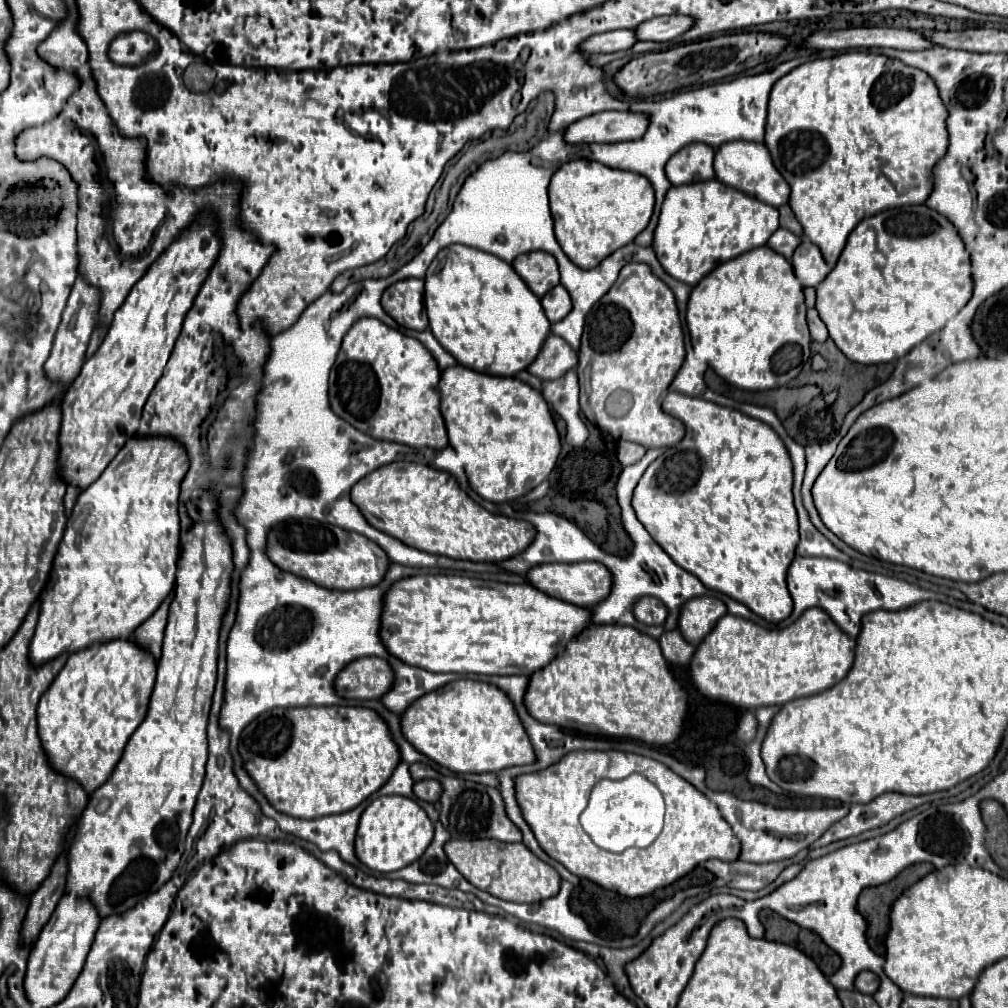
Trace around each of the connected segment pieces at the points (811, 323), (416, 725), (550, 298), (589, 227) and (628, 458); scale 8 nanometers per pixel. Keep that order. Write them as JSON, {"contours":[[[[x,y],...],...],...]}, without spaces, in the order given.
{"contours":[[[[808,309],[808,327],[810,327],[810,335],[812,335],[812,341],[818,341],[818,343],[824,343],[828,339],[828,331],[826,331],[826,325],[822,323],[822,319],[818,317],[816,309]]],[[[458,679],[422,695],[402,715],[402,733],[420,753],[454,773],[498,773],[536,759],[510,697],[490,683],[472,679]]],[[[558,285],[544,295],[542,297],[542,307],[544,307],[550,323],[562,321],[572,311],[572,299],[570,299],[568,291],[564,289],[564,285]]],[[[578,159],[564,163],[550,181],[550,211],[554,219],[554,233],[562,251],[582,269],[594,269],[602,259],[612,255],[616,249],[632,243],[638,233],[642,233],[654,211],[654,189],[650,181],[638,173],[628,173],[620,169],[610,169],[598,161]]],[[[622,441],[618,445],[618,461],[626,467],[626,465],[632,465],[636,461],[640,461],[646,453],[646,447],[638,445],[638,443],[630,443],[630,441]]]]}

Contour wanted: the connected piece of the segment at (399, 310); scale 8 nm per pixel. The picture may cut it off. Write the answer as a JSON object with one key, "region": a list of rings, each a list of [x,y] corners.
{"region":[[[402,279],[390,285],[382,295],[382,307],[400,327],[416,331],[428,329],[422,279]]]}

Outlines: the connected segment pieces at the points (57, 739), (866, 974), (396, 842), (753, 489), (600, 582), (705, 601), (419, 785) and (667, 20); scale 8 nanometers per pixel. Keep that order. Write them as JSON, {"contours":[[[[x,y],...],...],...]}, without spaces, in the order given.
{"contours":[[[[132,637],[114,639],[110,643],[96,643],[94,647],[72,653],[50,685],[50,691],[42,695],[42,703],[38,703],[38,733],[42,735],[42,745],[46,747],[46,755],[50,755],[52,767],[80,781],[88,793],[98,789],[112,775],[130,735],[144,721],[154,679],[154,655],[150,655],[150,651],[144,647],[134,645]]],[[[862,971],[862,973],[858,973],[858,977],[856,977],[856,989],[860,991],[860,993],[866,993],[866,995],[874,995],[876,991],[878,991],[878,987],[880,987],[880,981],[878,981],[878,977],[876,977],[876,973],[870,973],[870,971]]],[[[402,795],[376,797],[360,817],[356,833],[356,855],[372,871],[390,873],[420,859],[426,847],[432,843],[432,837],[434,823],[428,819],[426,811],[414,799]]],[[[670,391],[662,409],[686,425],[686,437],[662,453],[634,489],[632,507],[654,541],[708,589],[730,595],[770,623],[792,613],[786,571],[798,547],[792,459],[766,423],[700,397]]],[[[584,561],[584,563],[572,563],[572,565],[564,565],[564,563],[538,565],[528,571],[528,581],[538,589],[548,591],[548,595],[560,597],[562,601],[570,601],[580,607],[594,607],[602,599],[606,599],[606,595],[610,595],[612,591],[610,569],[606,569],[602,563],[596,563],[596,561]]],[[[696,597],[682,607],[680,633],[688,643],[700,645],[708,631],[712,631],[718,619],[726,613],[728,609],[718,597]]],[[[424,779],[424,781],[416,781],[414,783],[414,793],[418,799],[428,801],[428,803],[436,803],[440,799],[442,793],[442,785],[436,783],[434,779]]],[[[664,15],[650,21],[644,21],[636,27],[638,41],[672,41],[674,37],[684,35],[694,25],[690,15]]]]}

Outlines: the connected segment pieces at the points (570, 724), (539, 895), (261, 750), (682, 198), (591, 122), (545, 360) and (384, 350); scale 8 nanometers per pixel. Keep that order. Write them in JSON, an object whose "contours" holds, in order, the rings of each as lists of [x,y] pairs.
{"contours":[[[[590,625],[556,661],[530,677],[526,707],[542,723],[584,735],[668,745],[682,733],[688,693],[666,665],[658,639],[634,627]]],[[[472,839],[472,841],[448,841],[444,845],[448,859],[456,869],[478,889],[488,891],[494,897],[506,901],[534,903],[558,893],[560,875],[544,861],[540,861],[524,843],[502,843],[492,839]]],[[[290,707],[272,709],[254,719],[240,737],[240,755],[250,777],[280,813],[316,819],[330,813],[346,813],[376,793],[402,761],[388,723],[366,707]]],[[[718,179],[710,181],[698,181],[690,185],[678,185],[670,187],[666,193],[666,199],[662,203],[662,213],[658,219],[658,227],[654,231],[654,251],[662,267],[678,281],[696,285],[704,275],[708,275],[712,269],[716,269],[720,263],[726,263],[740,253],[746,253],[754,247],[762,247],[768,243],[770,235],[778,229],[778,209],[770,207],[768,203],[762,203],[754,199],[752,195],[744,195],[742,191],[728,187],[720,183]]],[[[602,111],[572,123],[564,139],[568,143],[616,143],[638,139],[646,133],[650,115],[632,111]]],[[[550,335],[546,339],[546,345],[542,347],[542,353],[528,367],[528,371],[540,377],[542,381],[554,381],[560,379],[566,371],[574,369],[576,363],[578,363],[578,355],[574,353],[574,349],[560,337]]],[[[364,317],[344,335],[330,373],[330,405],[338,417],[374,439],[444,449],[448,433],[440,413],[438,383],[438,363],[422,343],[378,319]]]]}

